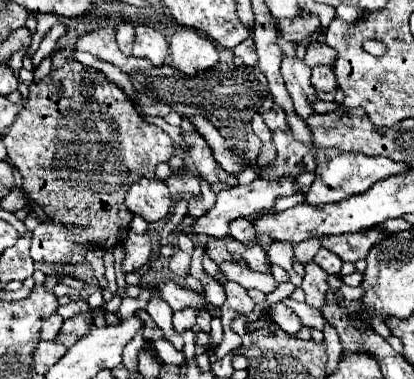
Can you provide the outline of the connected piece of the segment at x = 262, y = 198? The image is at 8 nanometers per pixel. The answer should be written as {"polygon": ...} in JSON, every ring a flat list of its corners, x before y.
{"polygon":[[256,178,254,182,250,182,246,186,240,184,236,188,222,190,218,194,216,204,210,208,210,212,206,212,204,216,200,216,194,222,194,230,198,234,206,234,206,236,214,236,214,238,226,238,228,236,228,226,230,226,232,220,236,220,236,218,248,218,248,220,252,220,252,218,256,218,260,214,272,212,276,198,280,198,280,196,294,196,298,192,300,190,296,186,296,178,274,178,274,180]]}

